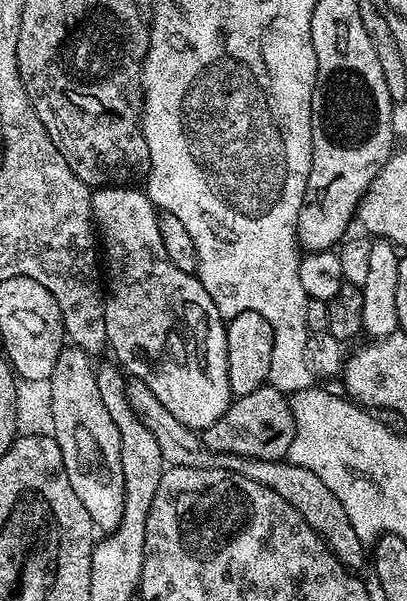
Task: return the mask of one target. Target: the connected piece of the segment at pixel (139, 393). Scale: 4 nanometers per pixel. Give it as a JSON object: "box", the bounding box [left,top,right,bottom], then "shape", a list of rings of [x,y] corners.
{"box":[124,376,366,571],"shape":[[[129,376],[124,382],[124,394],[138,420],[146,426],[146,431],[154,435],[158,442],[158,451],[162,451],[162,459],[168,467],[194,467],[195,469],[225,469],[231,473],[242,475],[246,479],[254,479],[254,483],[262,483],[262,487],[270,487],[274,495],[282,495],[286,503],[290,503],[300,512],[302,519],[310,523],[310,527],[324,540],[328,550],[338,558],[341,565],[349,571],[360,571],[366,565],[366,545],[358,535],[354,535],[354,527],[346,517],[345,508],[342,507],[333,491],[322,483],[318,476],[306,467],[296,466],[287,459],[282,461],[267,461],[266,459],[250,459],[229,453],[215,453],[204,448],[201,434],[197,430],[186,427],[158,403],[154,391],[142,383],[142,379]]]}

